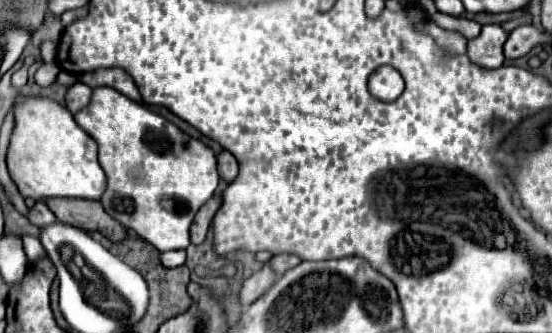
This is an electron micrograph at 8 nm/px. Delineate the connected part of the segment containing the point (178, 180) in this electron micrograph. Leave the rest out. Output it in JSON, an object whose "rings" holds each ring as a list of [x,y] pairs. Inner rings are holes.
{"rings":[[[96,87],[90,105],[74,119],[98,143],[98,161],[108,177],[104,209],[158,251],[186,249],[194,215],[214,195],[220,181],[214,151],[110,87]],[[164,197],[174,199],[174,211],[162,207]]]}

